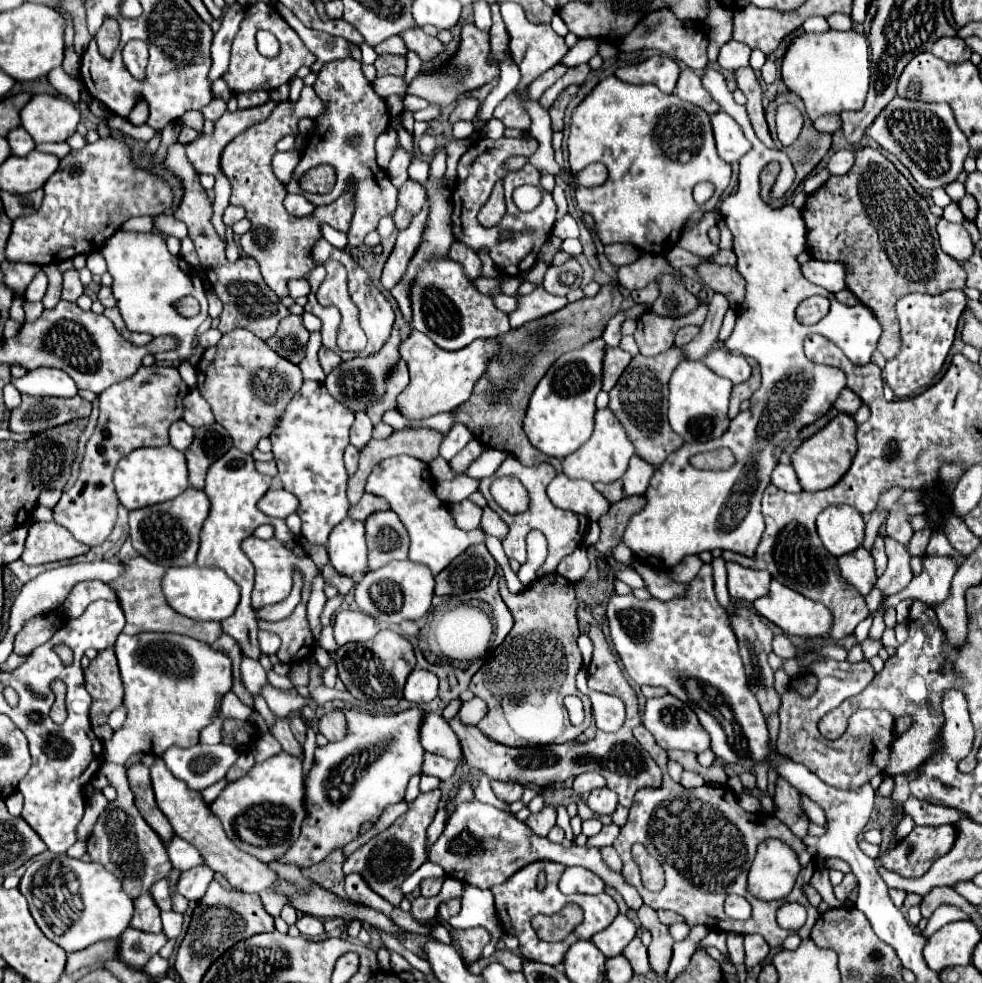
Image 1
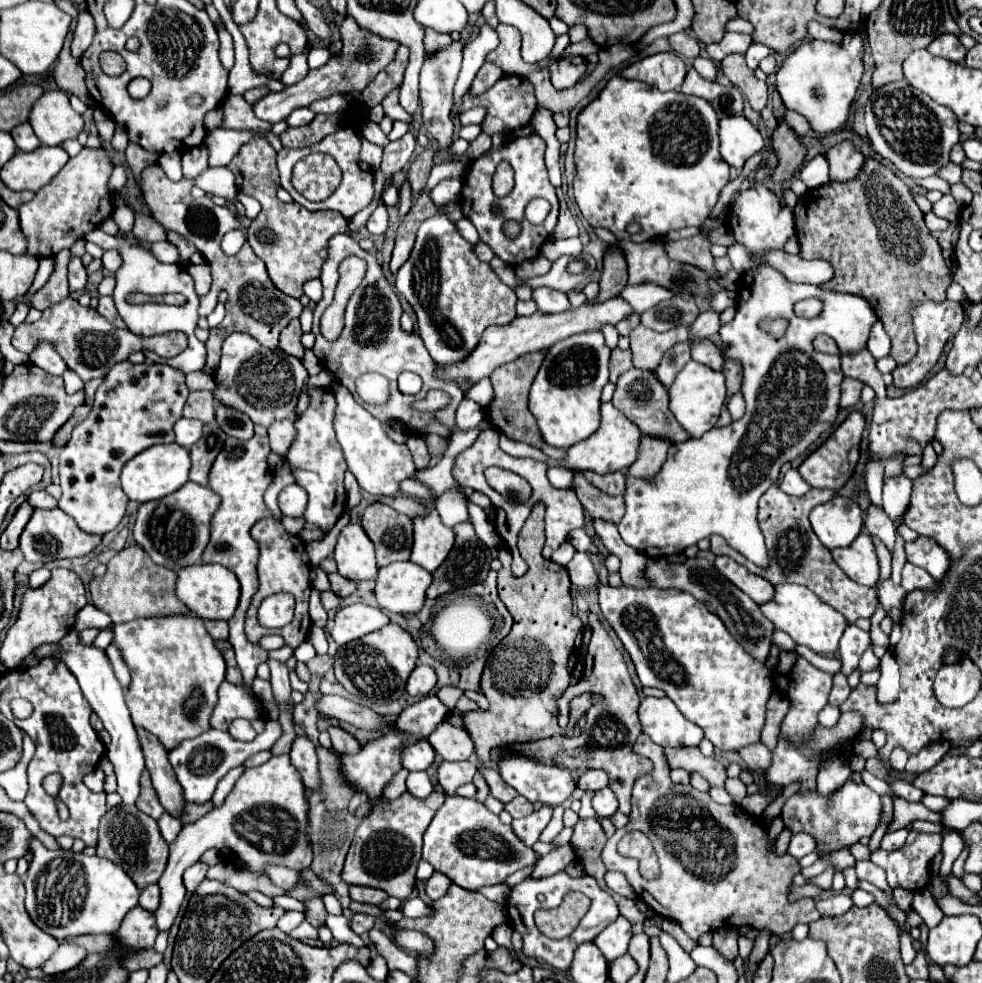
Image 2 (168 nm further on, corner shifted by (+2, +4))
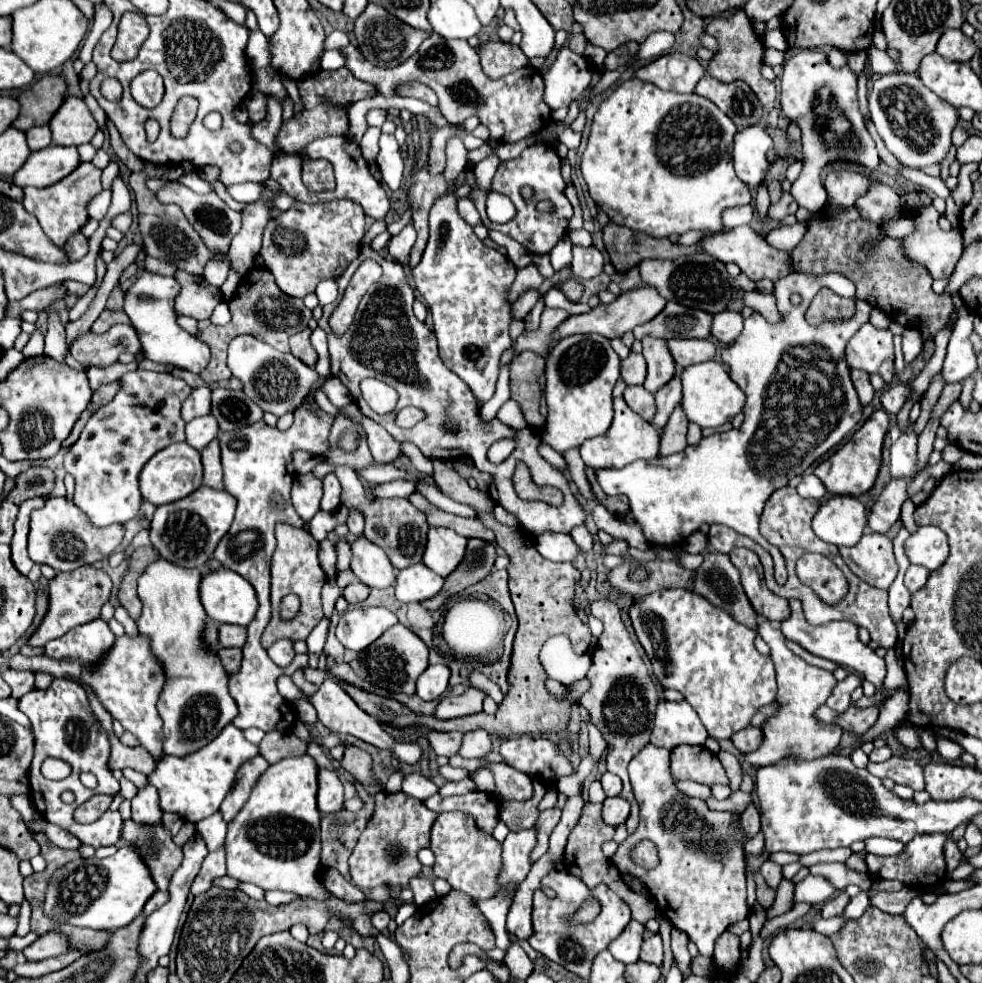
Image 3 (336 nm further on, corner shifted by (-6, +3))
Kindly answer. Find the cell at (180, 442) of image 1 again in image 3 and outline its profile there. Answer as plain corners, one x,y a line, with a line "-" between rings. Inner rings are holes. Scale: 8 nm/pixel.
200,416
194,418
192,422
186,424
186,442
196,448
202,450
210,440
214,440
218,436
218,422
214,416

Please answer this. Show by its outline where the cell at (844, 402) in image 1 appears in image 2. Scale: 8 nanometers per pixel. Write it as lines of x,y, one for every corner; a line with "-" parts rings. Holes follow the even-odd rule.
846,377
846,379
842,381
842,399
840,399
840,405
842,405
842,407
854,407
854,405
860,401
862,387
864,387
862,381

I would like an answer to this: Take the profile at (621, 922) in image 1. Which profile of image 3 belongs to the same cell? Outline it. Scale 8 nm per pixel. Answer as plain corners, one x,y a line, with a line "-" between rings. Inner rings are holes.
630,920
630,924
622,930
622,934
608,946
608,952
624,962
624,964
632,964
636,962
640,956
640,944
644,940
644,926
638,924
636,920

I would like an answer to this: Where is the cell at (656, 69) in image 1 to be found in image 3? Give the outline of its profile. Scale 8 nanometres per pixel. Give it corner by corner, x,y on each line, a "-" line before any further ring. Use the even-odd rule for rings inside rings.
672,52
638,68
634,76
662,90
694,92
694,86
704,76
704,70
698,60
680,52

